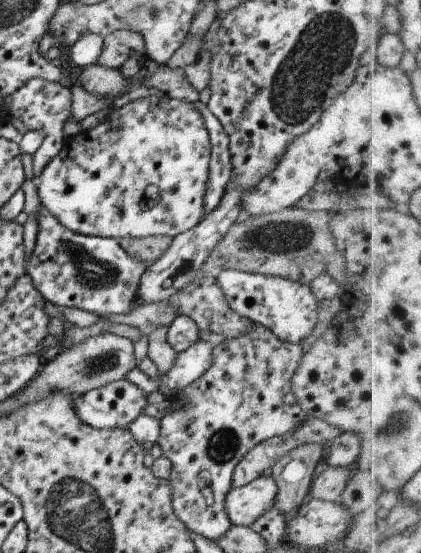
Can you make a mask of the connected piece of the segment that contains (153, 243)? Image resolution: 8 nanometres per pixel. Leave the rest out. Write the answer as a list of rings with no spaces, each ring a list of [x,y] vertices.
[[[152,236],[136,239],[119,238],[118,243],[128,255],[132,256],[132,259],[138,259],[148,267],[168,251],[172,240],[171,237]]]

